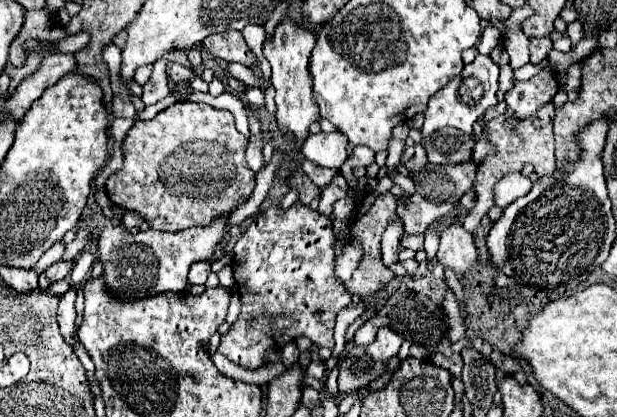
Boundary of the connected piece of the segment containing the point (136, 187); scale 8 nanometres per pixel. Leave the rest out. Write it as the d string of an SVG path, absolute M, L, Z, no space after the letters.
M178 102L152 120L136 120L122 140L124 164L118 172L110 174L106 180L108 198L126 210L138 212L154 230L178 232L192 226L210 224L218 212L234 208L242 196L250 196L254 190L254 172L244 160L248 138L240 134L234 126L234 116L226 110L216 110L208 104Z

